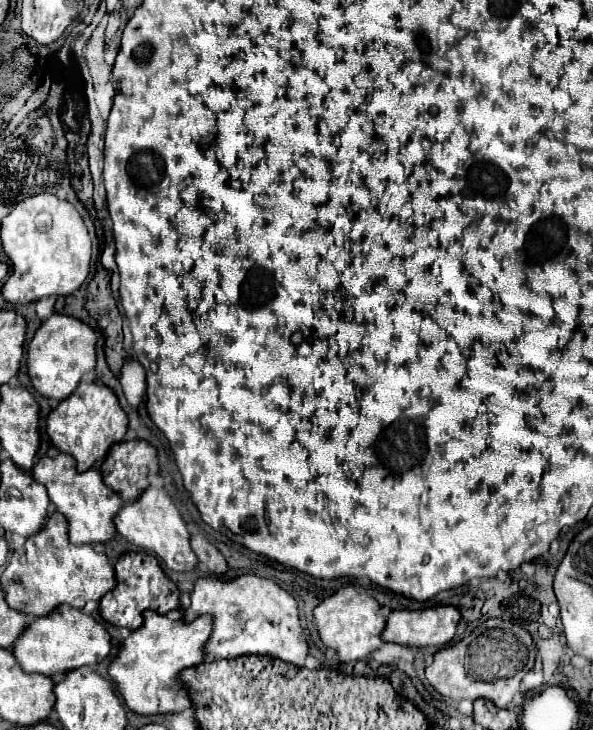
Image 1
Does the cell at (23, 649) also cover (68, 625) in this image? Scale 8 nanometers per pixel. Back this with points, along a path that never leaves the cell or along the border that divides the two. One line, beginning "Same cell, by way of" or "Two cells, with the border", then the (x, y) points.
Same cell, by way of (44, 628)

